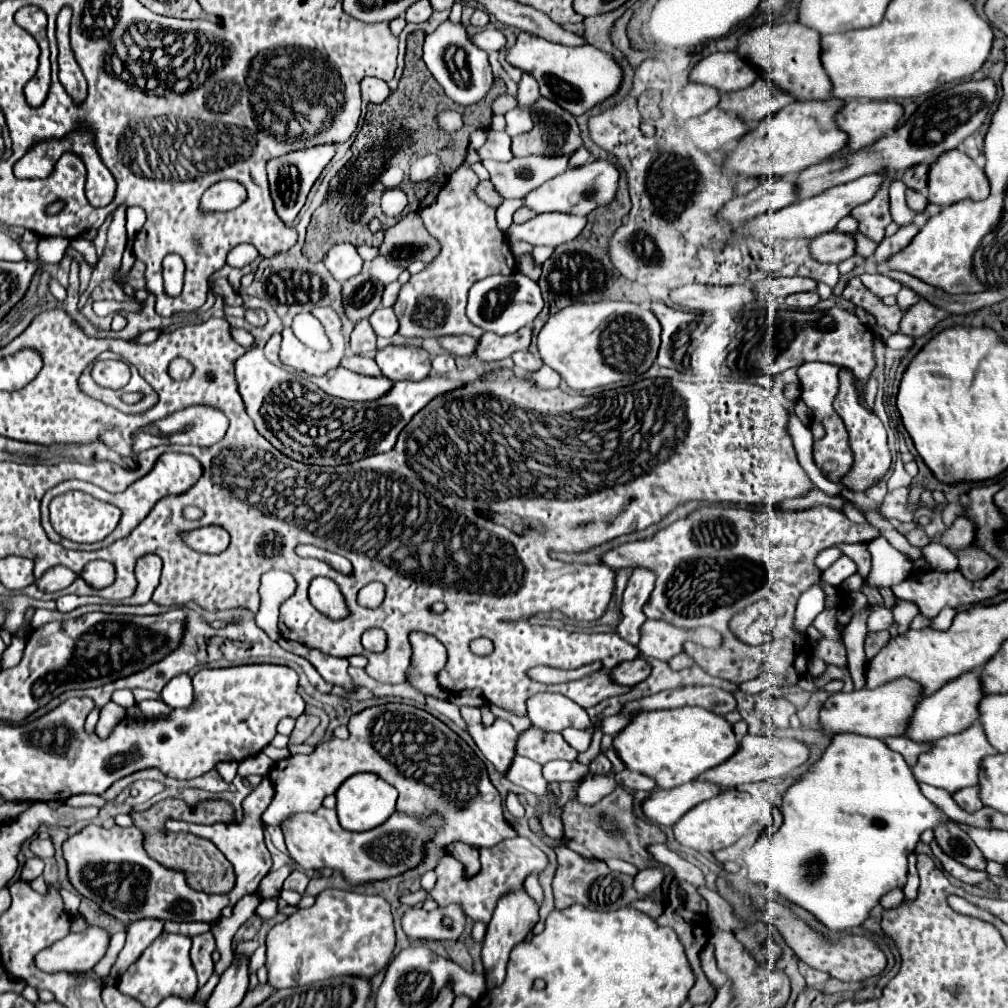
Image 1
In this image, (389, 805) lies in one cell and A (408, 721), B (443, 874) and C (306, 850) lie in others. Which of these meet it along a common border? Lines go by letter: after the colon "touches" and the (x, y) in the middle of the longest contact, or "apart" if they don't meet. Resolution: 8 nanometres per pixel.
A: touches (379, 776)
B: apart
C: touches (360, 830)

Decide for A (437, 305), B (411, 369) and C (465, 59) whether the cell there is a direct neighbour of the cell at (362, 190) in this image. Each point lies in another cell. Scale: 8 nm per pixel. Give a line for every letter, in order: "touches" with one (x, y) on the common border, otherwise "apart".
A: touches (459, 165)
B: apart
C: touches (431, 72)

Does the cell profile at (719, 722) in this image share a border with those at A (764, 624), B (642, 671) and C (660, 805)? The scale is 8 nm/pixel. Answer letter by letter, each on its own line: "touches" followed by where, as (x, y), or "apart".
A: apart
B: apart
C: touches (677, 785)

